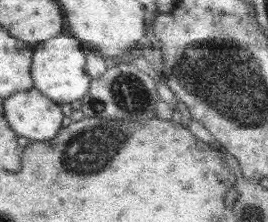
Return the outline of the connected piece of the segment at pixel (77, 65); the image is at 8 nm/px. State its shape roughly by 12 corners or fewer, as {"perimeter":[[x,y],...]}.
{"perimeter":[[77,37],[36,46],[36,89],[60,104],[92,89]]}

